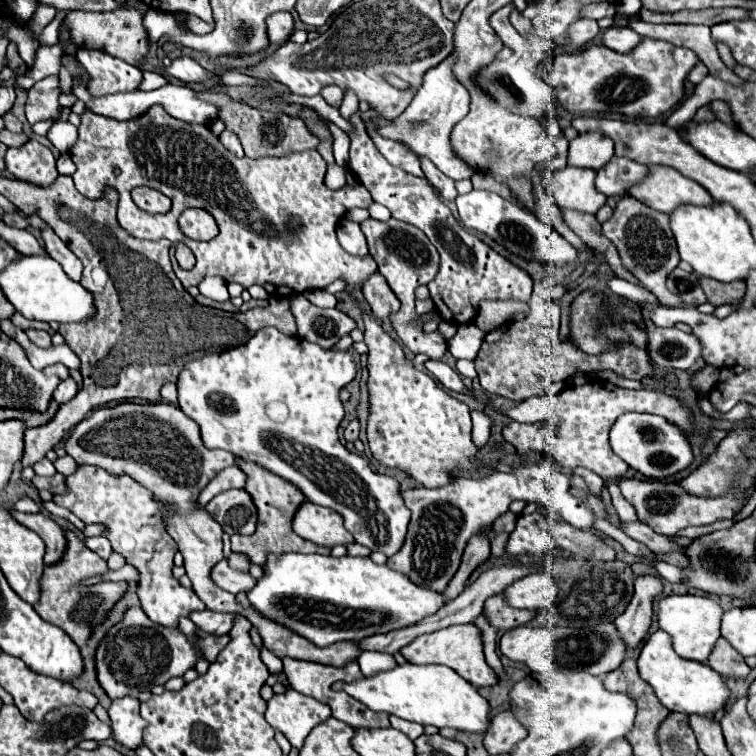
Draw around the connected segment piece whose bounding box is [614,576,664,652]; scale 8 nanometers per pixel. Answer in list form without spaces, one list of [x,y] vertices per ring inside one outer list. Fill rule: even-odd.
[[[640,576],[634,582],[634,596],[628,608],[614,620],[616,628],[620,628],[620,636],[628,640],[630,652],[640,644],[640,640],[648,634],[652,622],[652,606],[654,598],[662,594],[662,580],[658,576]]]

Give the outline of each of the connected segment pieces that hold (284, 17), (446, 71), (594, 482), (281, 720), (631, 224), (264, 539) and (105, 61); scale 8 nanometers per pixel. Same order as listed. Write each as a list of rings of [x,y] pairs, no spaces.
[[[278,12],[268,18],[270,44],[274,44],[274,46],[286,44],[290,40],[292,32],[294,32],[294,20],[292,20],[290,12]]]
[[[448,56],[436,68],[430,68],[424,74],[424,84],[418,88],[412,104],[392,124],[378,128],[378,134],[384,136],[384,138],[402,140],[418,156],[430,158],[446,176],[450,176],[454,180],[460,180],[460,178],[470,178],[474,174],[474,170],[470,170],[468,164],[464,164],[452,152],[450,140],[448,140],[452,126],[468,114],[468,106],[470,106],[470,94],[458,82],[458,78],[454,76],[454,70],[452,70],[456,60],[458,60],[456,56]]]
[[[574,468],[572,474],[584,478],[584,482],[586,482],[588,490],[592,492],[592,496],[600,498],[600,492],[602,492],[602,488],[604,488],[604,480],[602,480],[598,474],[594,474],[594,472],[588,470],[588,468]]]
[[[296,690],[276,694],[268,702],[266,720],[282,732],[294,748],[302,748],[310,730],[330,716],[330,708],[314,698],[308,698]]]
[[[624,196],[618,202],[618,206],[614,208],[612,218],[602,224],[602,232],[616,246],[624,268],[628,272],[632,272],[634,278],[644,288],[648,288],[650,292],[654,292],[658,296],[660,304],[664,304],[664,306],[680,306],[682,304],[682,300],[676,294],[668,292],[668,288],[666,288],[668,274],[680,262],[678,250],[676,250],[676,240],[674,240],[674,234],[670,230],[670,218],[668,218],[668,214],[656,212],[656,210],[644,206],[634,196]]]
[[[236,460],[236,464],[246,472],[248,476],[248,484],[244,488],[248,488],[248,492],[252,492],[252,498],[256,500],[256,508],[258,508],[258,524],[256,524],[256,532],[250,536],[234,534],[230,537],[231,549],[234,552],[244,552],[250,556],[252,562],[264,566],[264,556],[268,552],[302,552],[302,554],[330,554],[328,548],[324,546],[316,546],[314,542],[308,542],[300,536],[296,536],[290,530],[290,520],[292,520],[292,512],[296,512],[296,508],[306,500],[304,494],[294,486],[284,482],[284,478],[268,472],[266,468],[260,468],[258,464],[252,462],[244,462],[244,460]]]
[[[80,48],[76,59],[88,72],[88,92],[92,98],[138,91],[143,79],[141,69],[100,50]]]

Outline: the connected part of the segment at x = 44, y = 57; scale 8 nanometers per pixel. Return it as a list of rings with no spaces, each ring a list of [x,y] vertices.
[[[58,40],[54,46],[48,44],[40,44],[36,54],[34,54],[34,62],[32,68],[16,78],[16,84],[22,88],[32,88],[38,80],[46,78],[46,76],[58,76],[60,72],[60,58],[64,56],[64,44],[62,40]]]

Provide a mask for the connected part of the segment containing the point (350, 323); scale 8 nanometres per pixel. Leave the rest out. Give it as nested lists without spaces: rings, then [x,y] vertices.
[[[304,296],[290,298],[290,312],[296,320],[298,336],[322,348],[332,348],[344,334],[356,328],[354,320],[344,312],[336,308],[318,308]]]

